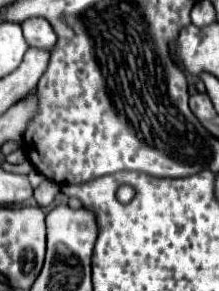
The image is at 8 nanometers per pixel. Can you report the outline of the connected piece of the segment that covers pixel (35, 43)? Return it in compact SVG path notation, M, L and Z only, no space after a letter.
M30 17L28 21L20 23L24 39L28 41L30 47L40 47L40 49L52 49L56 45L56 33L52 25L42 19L42 17Z

